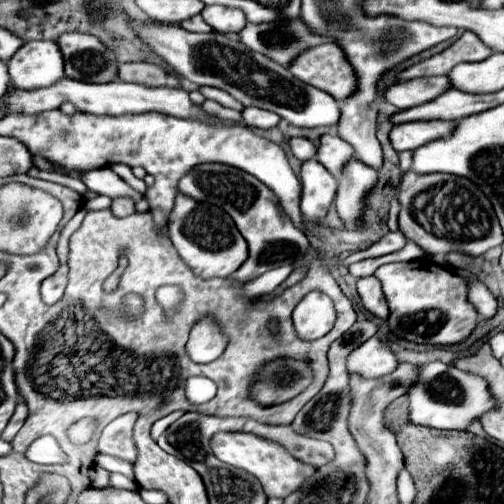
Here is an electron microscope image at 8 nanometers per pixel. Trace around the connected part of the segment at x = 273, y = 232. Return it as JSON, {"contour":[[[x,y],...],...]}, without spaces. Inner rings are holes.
{"contour":[[[223,163],[195,165],[189,173],[185,173],[185,177],[181,177],[179,191],[197,201],[207,201],[223,207],[245,237],[249,245],[249,257],[233,275],[227,277],[231,281],[247,283],[269,269],[297,263],[297,259],[301,259],[301,255],[305,255],[309,249],[307,237],[299,229],[295,229],[291,219],[277,207],[277,197],[273,195],[273,191],[269,191],[269,187],[265,187],[259,179],[253,179],[253,175],[237,167],[229,167]]]}

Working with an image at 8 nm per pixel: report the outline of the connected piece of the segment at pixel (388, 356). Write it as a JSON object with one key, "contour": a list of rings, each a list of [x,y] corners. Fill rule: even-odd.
{"contour":[[[371,337],[361,347],[349,353],[345,365],[347,365],[349,375],[375,379],[375,377],[393,373],[397,367],[397,361],[385,343],[381,343],[377,337]]]}

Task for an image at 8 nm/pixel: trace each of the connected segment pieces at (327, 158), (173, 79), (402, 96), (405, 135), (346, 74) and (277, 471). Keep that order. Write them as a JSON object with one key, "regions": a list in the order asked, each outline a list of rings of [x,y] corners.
{"regions":[[[[325,135],[321,139],[319,151],[317,151],[317,161],[329,173],[339,175],[345,169],[345,165],[349,163],[351,157],[353,157],[353,149],[341,137],[337,137],[337,135]]],[[[121,63],[119,65],[119,79],[123,81],[133,81],[133,83],[143,83],[151,87],[179,87],[179,77],[165,73],[157,65],[149,63]]],[[[417,77],[389,85],[383,97],[387,103],[395,105],[397,109],[409,109],[427,103],[429,99],[435,99],[437,95],[441,95],[441,91],[447,89],[449,89],[447,77]]],[[[441,121],[401,123],[391,129],[389,139],[391,139],[391,145],[397,153],[413,151],[423,143],[429,143],[433,139],[449,135],[453,131],[453,127],[455,127],[455,123],[441,123]]],[[[337,43],[311,47],[305,55],[299,55],[289,69],[297,79],[329,93],[337,101],[349,99],[357,91],[355,69]]],[[[241,431],[239,433],[217,433],[211,439],[211,447],[213,447],[213,453],[217,455],[217,459],[221,459],[223,463],[229,463],[233,467],[241,467],[241,469],[253,473],[261,481],[267,497],[285,499],[287,495],[291,495],[291,491],[301,487],[301,483],[315,471],[315,467],[309,467],[309,465],[293,459],[281,445],[255,437],[255,435],[249,435],[249,433],[241,433]]]]}

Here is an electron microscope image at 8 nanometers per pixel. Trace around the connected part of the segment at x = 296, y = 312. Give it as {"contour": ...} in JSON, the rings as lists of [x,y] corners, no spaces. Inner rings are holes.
{"contour":[[[311,291],[293,309],[293,321],[301,339],[323,337],[335,325],[333,301],[321,291]]]}

